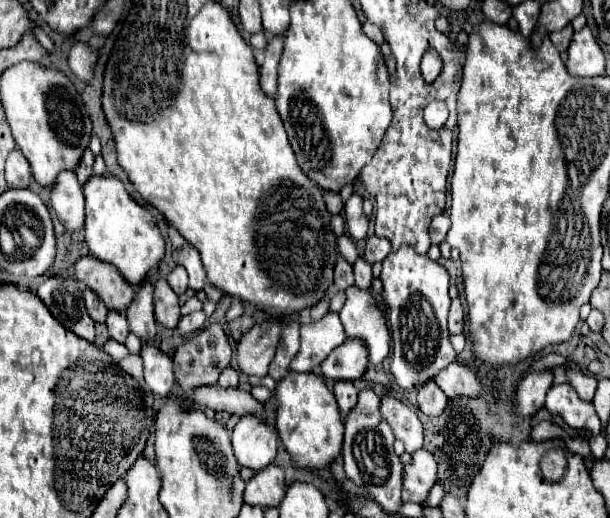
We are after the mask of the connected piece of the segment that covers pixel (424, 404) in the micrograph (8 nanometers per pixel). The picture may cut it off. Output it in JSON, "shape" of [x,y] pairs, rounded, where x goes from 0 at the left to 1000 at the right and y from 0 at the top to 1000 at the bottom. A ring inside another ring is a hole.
{"shape":[[[711,734],[698,737],[698,745],[685,745],[682,772],[685,772],[685,792],[698,803],[718,803],[731,788],[731,761]]]}

